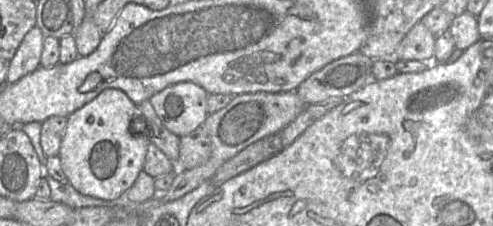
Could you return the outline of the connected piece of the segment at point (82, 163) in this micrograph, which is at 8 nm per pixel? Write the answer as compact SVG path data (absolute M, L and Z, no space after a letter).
M107 88L96 98L68 117L59 157L67 181L83 195L103 200L116 200L132 186L143 169L150 141L145 135L145 123L137 105L121 89Z

